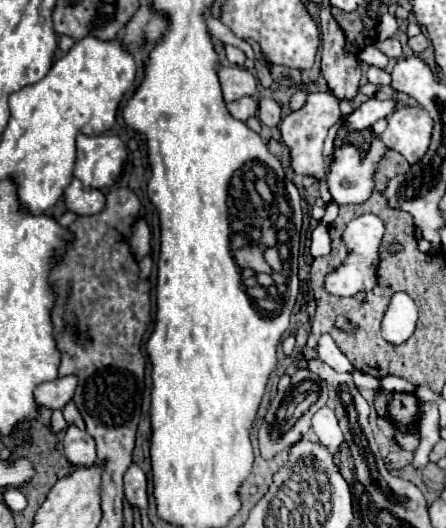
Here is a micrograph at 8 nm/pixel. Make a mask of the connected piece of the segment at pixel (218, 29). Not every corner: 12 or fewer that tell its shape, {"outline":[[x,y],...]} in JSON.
{"outline":[[207,17],[213,39],[235,45],[249,59],[255,59],[251,45],[235,37],[219,19]]}

